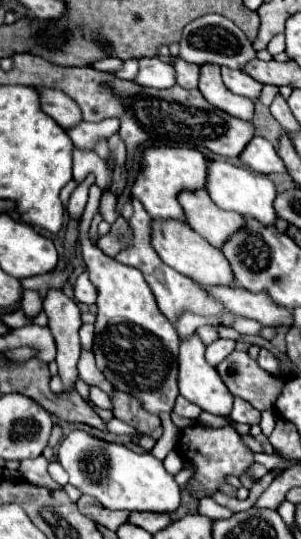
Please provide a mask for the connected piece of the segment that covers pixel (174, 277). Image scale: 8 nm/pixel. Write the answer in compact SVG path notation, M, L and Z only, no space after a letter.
M133 198L131 200L133 204L133 216L129 218L129 228L131 228L131 234L133 234L133 240L131 240L131 246L129 248L123 248L115 258L127 266L133 266L137 270L143 272L145 276L145 282L151 286L153 294L155 294L155 300L159 304L159 310L175 324L175 320L179 318L179 312L185 312L185 310L191 310L191 312L203 312L205 316L209 314L219 314L219 302L215 302L211 296L207 296L207 292L203 292L203 288L199 284L195 284L191 278L179 274L177 270L173 270L171 266L167 266L159 256L157 252L153 250L151 246L151 216L147 214L147 210L143 208L143 204Z

